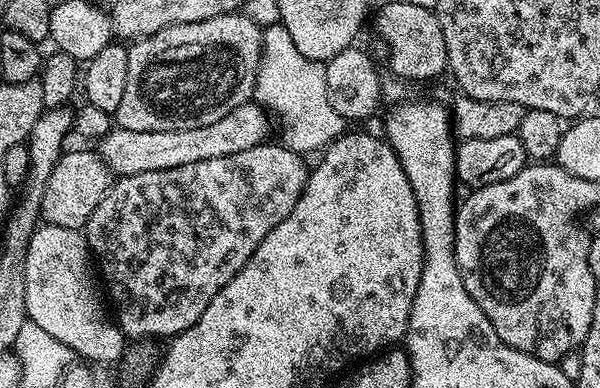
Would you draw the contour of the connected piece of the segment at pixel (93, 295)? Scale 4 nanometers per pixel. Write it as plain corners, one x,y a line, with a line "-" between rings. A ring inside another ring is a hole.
45,224
33,235
29,254
25,277
27,314
31,323
47,330
51,338
59,338
63,346
90,365
116,365
125,355
127,337
110,317
109,320
105,317
105,308
101,305
101,296
93,281
91,253
84,235
76,228
-
40,252
41,256
37,256

